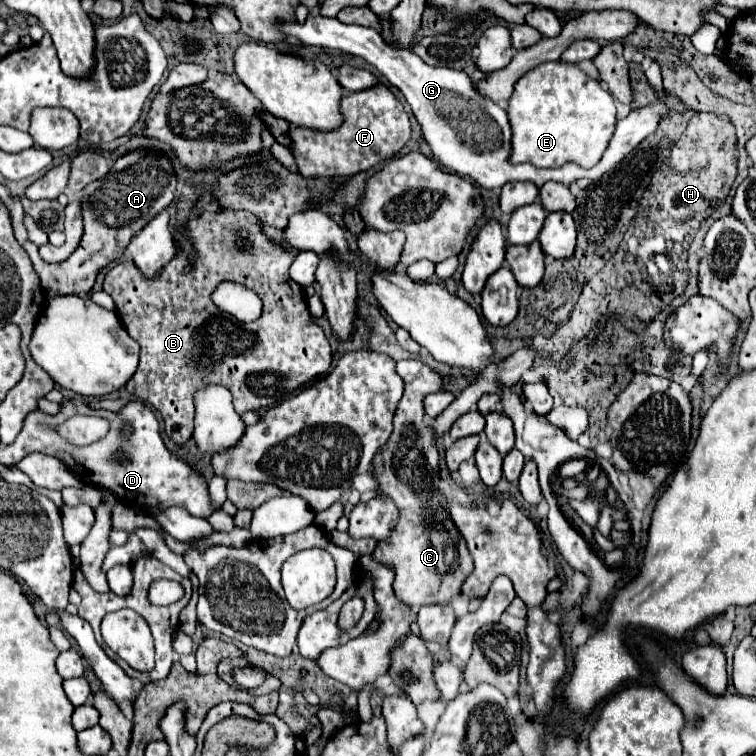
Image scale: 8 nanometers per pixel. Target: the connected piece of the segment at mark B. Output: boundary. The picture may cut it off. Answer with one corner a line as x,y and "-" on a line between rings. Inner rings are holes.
231,209
203,211
199,217
189,219
189,221
179,229
179,235
181,235
181,237
191,245
191,249
195,251
193,259
191,259
191,255
189,255
185,249
181,249
181,243
175,239
177,255
173,257
171,265
167,265
167,267
161,271
161,275
159,275
157,279
149,279
149,281
147,281
147,279
141,277
141,273
135,269
133,261
121,261
121,263
117,263
115,267
111,267
111,269
107,271
103,289
113,297
115,307
117,307
117,315
119,315
119,319
123,321
127,333
141,345
139,367
137,367
137,371
133,373
131,381
127,381
125,389
127,389
131,395
135,395
135,397
143,399
145,403
153,405
153,407
161,413
161,417
163,417
163,423
165,423
165,435
167,435
173,443
177,443
177,445
185,445
185,443
191,439
191,435
193,435
195,393
197,393
199,389
205,389
205,387
211,385
211,383
215,383
215,385
223,385
223,387
227,387
227,389
231,391
231,395
233,395
233,405
235,405
235,411
237,411
239,415
243,415
245,411
261,411
261,413
265,413
267,409
271,409
271,405
275,405
275,403
279,403
279,401
285,401
287,397
293,397
293,395
301,389
301,385
307,385
307,383
311,383
313,379
317,379
319,375
327,373
327,369
329,369
329,365
331,365
331,347
329,347
329,341
327,341
323,329
321,329
321,327
311,319
311,315
309,315
303,287
299,287
299,285
289,277
289,267
291,267
291,263
293,263
293,259
295,259
295,253
289,251
289,249
285,249
285,247
281,247
281,245
271,243
271,241
261,233
259,219
257,219
253,213
247,213
247,211
231,211
-
241,227
249,231
251,241
253,241
251,247
237,247
237,245
235,245
233,235
235,235
235,231
241,229
-
223,281
239,281
241,285
247,285
247,289
253,289
253,291
261,297
261,301
263,301
263,313
261,313
261,317
255,319
255,321
251,321
251,323
239,323
239,321
235,321
235,317
227,317
227,313
219,313
219,309
215,309
215,303
211,301
211,293
213,293
215,287
217,287
219,283
223,283

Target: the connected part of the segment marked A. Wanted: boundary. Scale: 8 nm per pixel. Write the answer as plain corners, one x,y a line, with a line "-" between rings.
133,151
117,159
107,177
83,189
81,213
85,235
69,259
61,263
41,263
37,245
31,243
23,245
23,249
29,253
33,261
35,271
41,277
43,289
49,295
53,293
52,297
57,296
57,293
87,295
93,289
97,273
111,261
119,259
125,247
131,243
131,237
135,237
135,233
139,233
143,225
147,225
157,213
169,207
169,203
175,197
175,189
177,189
177,175
169,159
165,159
163,155
149,151

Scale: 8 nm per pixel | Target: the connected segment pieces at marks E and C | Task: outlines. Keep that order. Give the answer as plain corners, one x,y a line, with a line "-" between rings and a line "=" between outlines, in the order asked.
561,61
543,63
525,73
515,83
507,115
513,131
509,161
515,165
531,163
543,169
561,167
567,161
591,169
607,151
617,121
609,91
589,79
577,65
=
419,359
397,361
397,373
405,381
405,393
393,419
395,429
389,445
383,455
373,461
373,467
379,479
379,493
389,495
397,503
401,519
391,537
379,541
371,557
397,571
393,591
405,605
421,607
451,603
453,597
461,593
461,581
473,569
473,559
463,537
459,537
459,531
449,521
447,509
443,509
443,491
433,483
439,477
439,453
431,427
425,421
423,399
427,393
443,389
443,377

